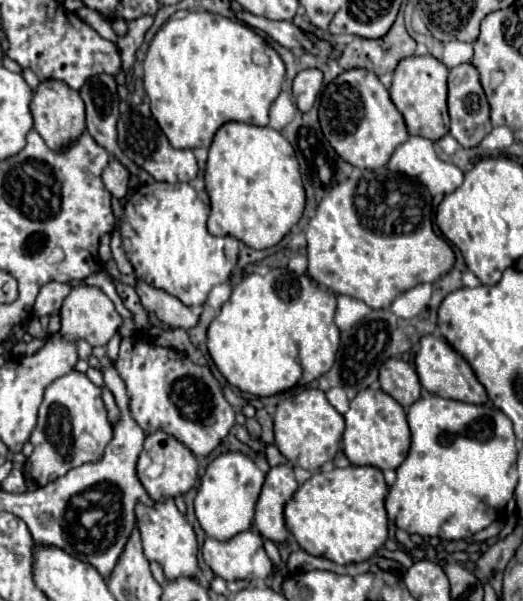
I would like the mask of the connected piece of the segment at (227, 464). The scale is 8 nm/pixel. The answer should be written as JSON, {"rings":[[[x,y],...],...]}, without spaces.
{"rings":[[[224,452],[216,456],[204,476],[200,478],[200,486],[194,498],[196,518],[206,532],[206,536],[214,540],[230,540],[238,532],[244,532],[252,526],[254,504],[258,500],[260,488],[264,484],[264,472],[256,466],[252,458],[242,452]]]}

